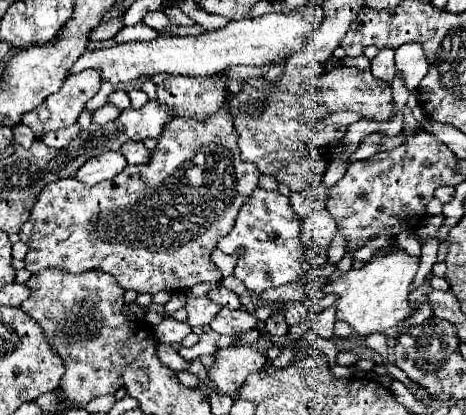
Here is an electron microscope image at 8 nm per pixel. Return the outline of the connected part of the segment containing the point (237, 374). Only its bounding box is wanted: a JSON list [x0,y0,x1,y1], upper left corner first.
[209,346,267,394]

